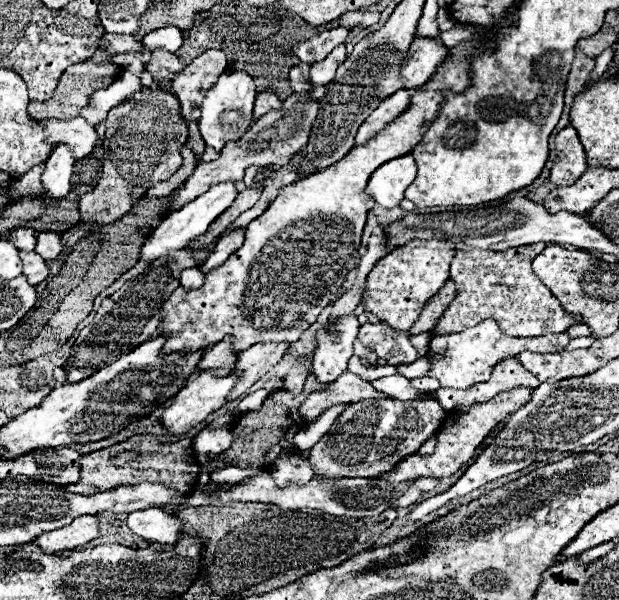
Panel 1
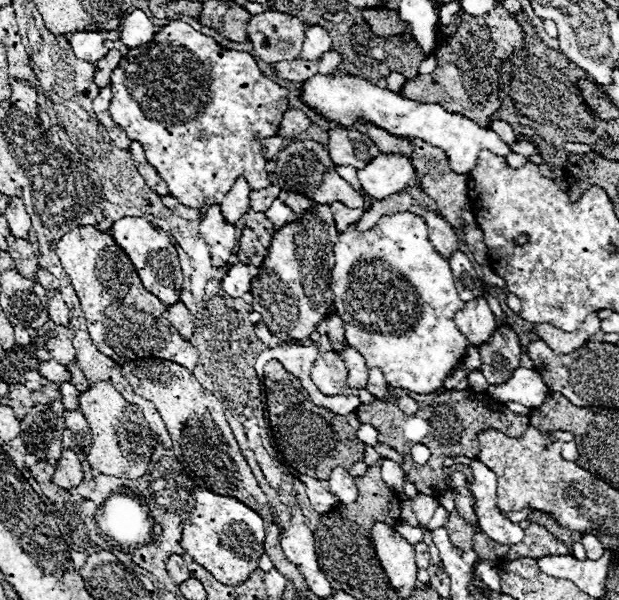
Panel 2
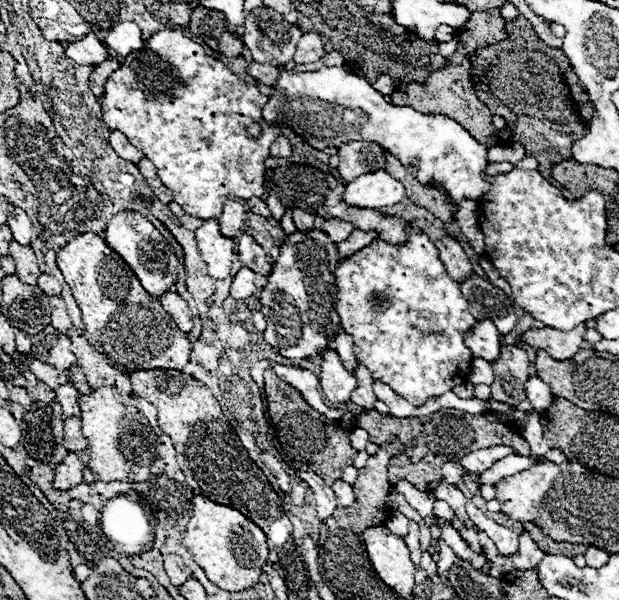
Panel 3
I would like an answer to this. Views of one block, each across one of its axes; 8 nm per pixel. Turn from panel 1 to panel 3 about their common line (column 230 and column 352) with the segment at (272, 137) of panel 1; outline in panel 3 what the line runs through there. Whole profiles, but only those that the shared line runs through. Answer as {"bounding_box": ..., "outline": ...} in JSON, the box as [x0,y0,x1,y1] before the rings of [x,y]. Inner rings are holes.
{"bounding_box":[338,142,384,182],"outline":[[[348,142],[338,148],[340,164],[338,172],[344,180],[352,182],[364,172],[374,172],[384,168],[384,148],[376,142]]]}

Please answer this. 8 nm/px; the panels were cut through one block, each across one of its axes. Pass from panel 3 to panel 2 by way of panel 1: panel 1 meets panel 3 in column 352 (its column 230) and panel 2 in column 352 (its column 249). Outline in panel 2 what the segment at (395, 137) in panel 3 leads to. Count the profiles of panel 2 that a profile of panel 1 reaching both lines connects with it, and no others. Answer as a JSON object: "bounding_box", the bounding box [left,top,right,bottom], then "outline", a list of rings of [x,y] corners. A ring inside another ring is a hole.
{"bounding_box":[302,74,512,176],"outline":[[[314,74],[302,82],[302,102],[342,128],[352,128],[356,122],[368,122],[398,138],[424,140],[448,156],[448,164],[454,172],[466,176],[476,166],[480,150],[490,150],[500,156],[508,156],[512,152],[512,146],[502,142],[496,132],[480,128],[466,116],[446,112],[440,104],[412,102],[396,92],[382,90],[376,84],[352,74]]]}

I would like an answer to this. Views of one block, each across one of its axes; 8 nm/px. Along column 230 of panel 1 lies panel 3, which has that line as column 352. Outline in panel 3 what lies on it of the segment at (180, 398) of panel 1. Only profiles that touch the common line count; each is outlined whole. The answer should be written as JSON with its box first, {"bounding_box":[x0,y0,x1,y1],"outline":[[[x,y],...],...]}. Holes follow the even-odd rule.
{"bounding_box":[320,348,356,404],"outline":[[[326,348],[320,356],[320,388],[324,398],[334,404],[346,404],[350,400],[352,388],[356,388],[354,374],[342,366],[340,356],[332,348]]]}

